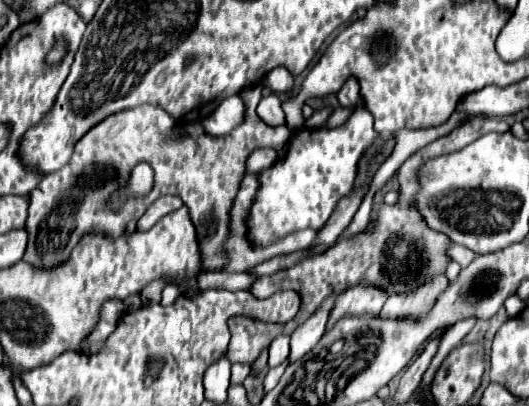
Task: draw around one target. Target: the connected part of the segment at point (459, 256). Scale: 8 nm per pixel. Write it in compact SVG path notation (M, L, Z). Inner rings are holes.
M453 244L451 248L449 248L449 256L451 256L451 260L455 260L461 268L465 268L465 266L469 266L473 260L475 260L475 252L473 250L469 250L469 248L465 248L465 246L459 246L459 244Z

